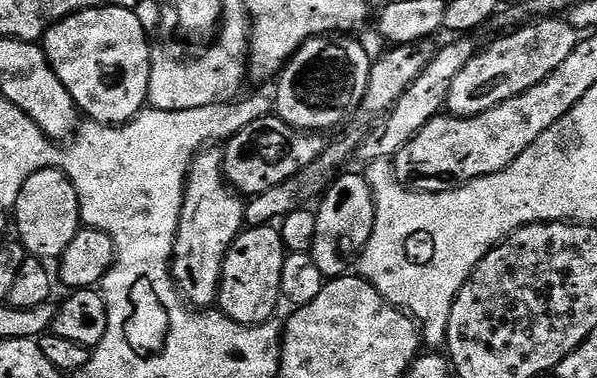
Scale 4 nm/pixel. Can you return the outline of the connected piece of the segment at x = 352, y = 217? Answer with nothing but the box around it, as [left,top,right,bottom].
[310,172,374,280]

